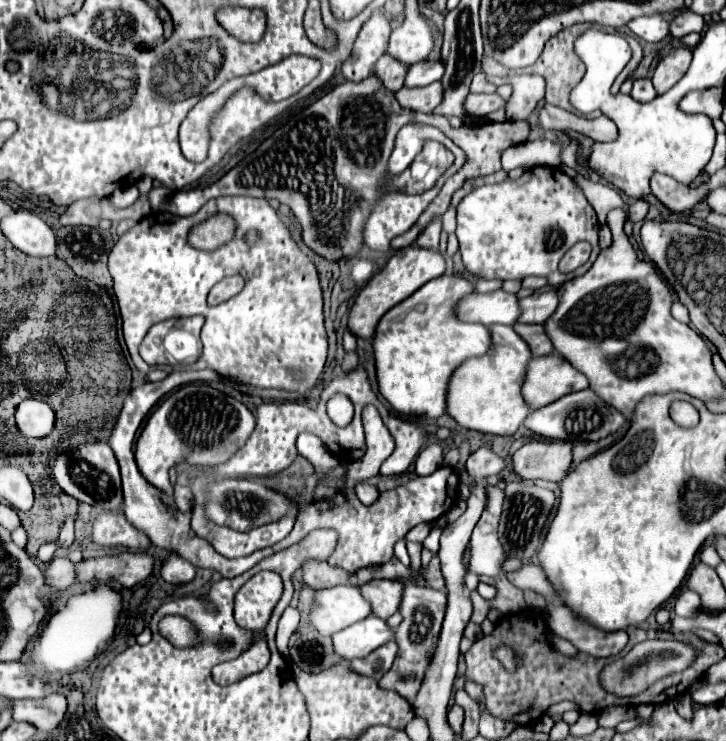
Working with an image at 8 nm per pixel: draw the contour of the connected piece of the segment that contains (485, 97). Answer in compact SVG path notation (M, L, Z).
M492 92L492 94L470 94L466 100L468 114L476 116L476 118L482 118L482 116L496 112L496 110L504 110L506 104L508 104L508 100L504 100L496 92Z

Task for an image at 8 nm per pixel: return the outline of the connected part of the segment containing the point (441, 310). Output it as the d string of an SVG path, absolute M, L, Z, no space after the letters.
M438 276L418 288L410 298L396 304L396 308L388 310L382 316L376 336L374 336L374 358L376 358L376 374L382 396L392 404L392 408L400 414L416 414L428 418L440 418L448 406L448 382L454 370L466 362L468 358L484 356L492 348L492 334L482 324L460 322L456 316L456 306L462 298L474 294L474 284L460 276Z

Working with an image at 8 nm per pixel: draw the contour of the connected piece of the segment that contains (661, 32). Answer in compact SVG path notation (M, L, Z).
M684 8L672 12L672 14L658 14L658 16L644 16L644 18L636 18L628 24L628 28L632 30L632 34L636 34L638 38L642 40L648 40L648 42L660 42L668 36L670 32L670 24L672 20L682 12Z

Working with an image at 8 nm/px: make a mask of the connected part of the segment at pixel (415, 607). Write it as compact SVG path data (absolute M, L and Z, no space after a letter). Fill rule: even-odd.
M406 584L404 596L400 604L400 612L404 616L402 624L396 628L396 642L400 648L400 656L396 656L396 664L382 676L380 686L384 690L396 690L400 696L404 696L408 702L412 702L422 686L422 680L426 676L426 668L432 662L442 620L444 620L444 592L430 588L430 586L418 586L418 584Z

